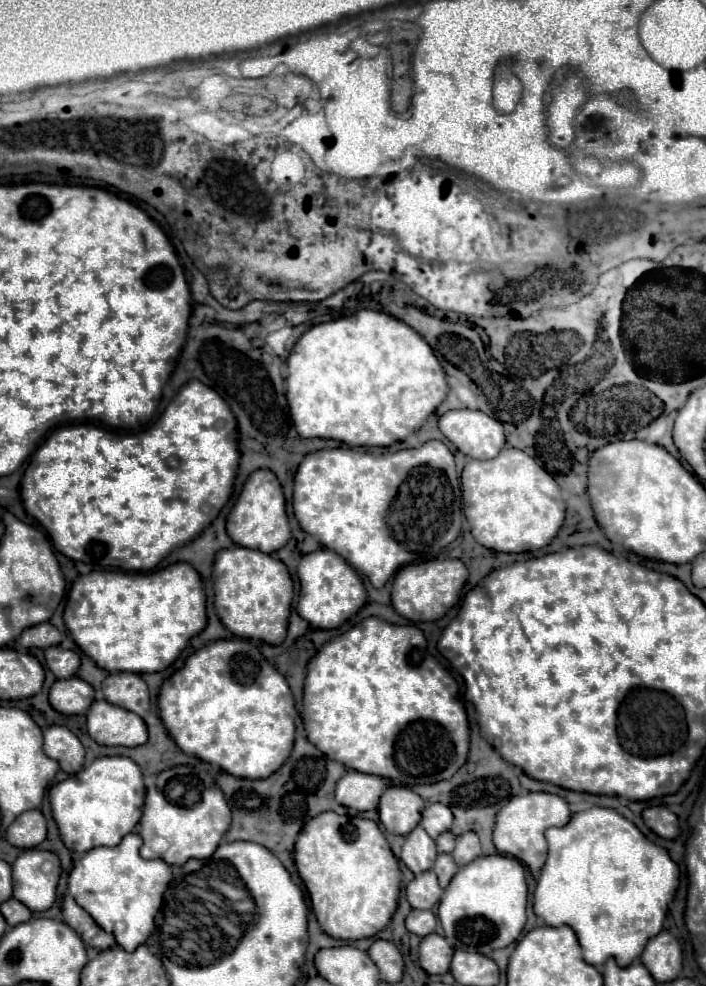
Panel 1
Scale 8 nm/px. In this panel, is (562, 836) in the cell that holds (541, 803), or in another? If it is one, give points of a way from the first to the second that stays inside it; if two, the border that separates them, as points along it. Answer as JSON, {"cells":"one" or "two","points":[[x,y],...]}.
{"cells":"two","points":[[537,875],[543,868],[548,855],[548,843],[545,837],[546,830],[549,827],[563,827],[563,825],[566,825],[571,820],[571,817]]}

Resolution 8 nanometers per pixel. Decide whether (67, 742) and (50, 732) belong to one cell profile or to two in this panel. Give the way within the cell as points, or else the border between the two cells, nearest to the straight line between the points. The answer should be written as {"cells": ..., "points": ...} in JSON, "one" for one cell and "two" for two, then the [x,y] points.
{"cells":"one","points":[[65,735]]}

